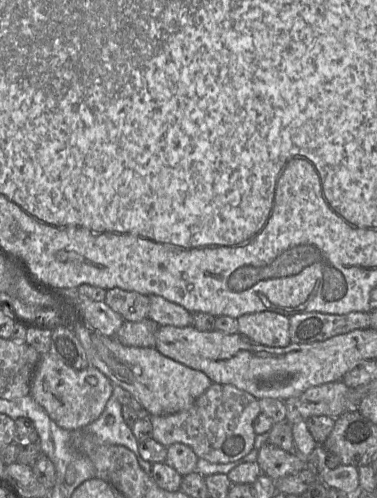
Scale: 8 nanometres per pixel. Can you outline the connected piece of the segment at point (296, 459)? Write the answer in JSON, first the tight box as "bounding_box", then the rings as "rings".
{"bounding_box":[256,441,306,481],"rings":[[[268,441],[259,449],[256,461],[262,473],[274,481],[297,473],[306,466],[306,458],[297,452],[284,451]]]}

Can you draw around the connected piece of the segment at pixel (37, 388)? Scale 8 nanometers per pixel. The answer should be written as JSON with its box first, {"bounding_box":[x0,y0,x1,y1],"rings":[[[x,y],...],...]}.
{"bounding_box":[29,353,113,431],"rings":[[[49,353],[41,356],[30,382],[29,393],[59,427],[68,431],[81,429],[97,420],[112,394],[113,383],[94,366],[75,370]]]}

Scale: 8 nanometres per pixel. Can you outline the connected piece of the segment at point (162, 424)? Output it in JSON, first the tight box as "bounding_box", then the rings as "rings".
{"bounding_box":[150,383,261,463],"rings":[[[212,383],[187,410],[150,416],[153,439],[165,447],[174,443],[188,445],[198,456],[212,463],[229,463],[246,456],[253,448],[256,434],[253,423],[261,413],[259,400],[231,384]]]}

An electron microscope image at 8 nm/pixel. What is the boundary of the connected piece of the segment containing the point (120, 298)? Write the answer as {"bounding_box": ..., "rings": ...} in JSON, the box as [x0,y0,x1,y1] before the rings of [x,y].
{"bounding_box":[105,288,150,322],"rings":[[[111,288],[106,291],[105,302],[121,315],[124,321],[140,322],[149,319],[150,299],[147,295]]]}

